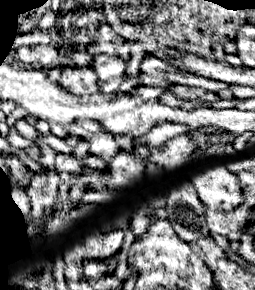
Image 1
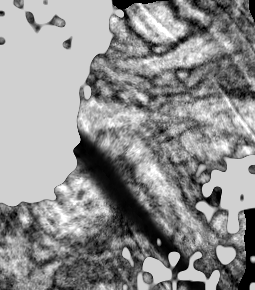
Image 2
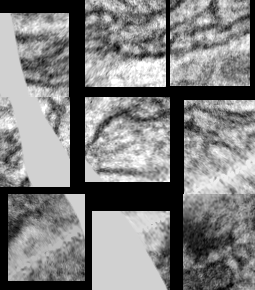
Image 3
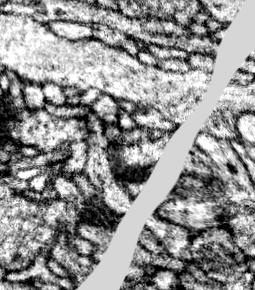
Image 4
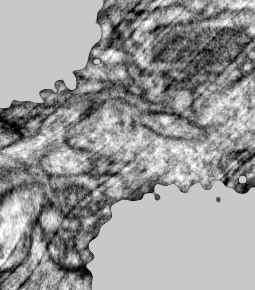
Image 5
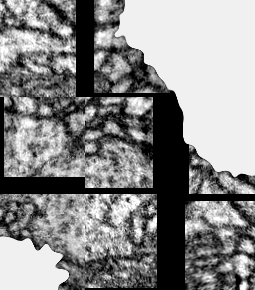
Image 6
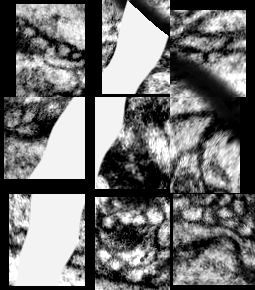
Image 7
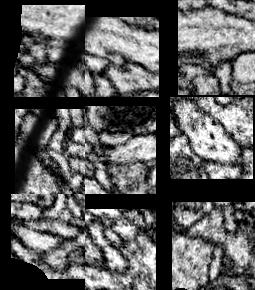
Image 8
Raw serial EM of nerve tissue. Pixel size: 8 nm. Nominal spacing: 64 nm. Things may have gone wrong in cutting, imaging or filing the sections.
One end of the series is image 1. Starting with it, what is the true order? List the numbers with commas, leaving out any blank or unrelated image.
1, 8, 4, 7, 3, 2, 5, 6

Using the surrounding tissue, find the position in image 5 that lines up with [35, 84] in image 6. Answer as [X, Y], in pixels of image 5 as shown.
[200, 37]

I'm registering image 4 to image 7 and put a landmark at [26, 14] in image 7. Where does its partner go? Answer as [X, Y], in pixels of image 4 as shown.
[11, 62]

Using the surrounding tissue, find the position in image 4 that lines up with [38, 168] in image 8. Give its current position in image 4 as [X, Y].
[16, 206]

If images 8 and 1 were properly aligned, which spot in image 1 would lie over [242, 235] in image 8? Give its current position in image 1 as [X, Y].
[240, 268]

